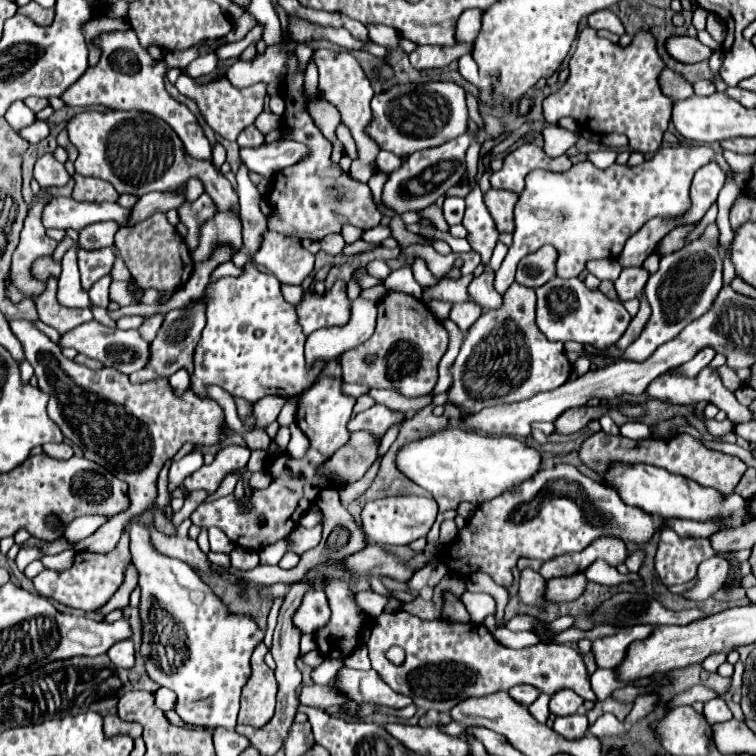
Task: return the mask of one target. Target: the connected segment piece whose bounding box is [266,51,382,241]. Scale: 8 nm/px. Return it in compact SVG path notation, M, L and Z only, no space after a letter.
M286 51L286 57L286 77L282 91L282 97L286 101L282 115L284 133L278 141L300 141L310 149L310 153L292 167L282 169L274 175L274 189L266 195L266 203L272 211L268 215L268 229L298 239L320 241L330 233L340 233L344 225L354 225L362 231L378 227L382 213L372 199L370 187L352 179L350 173L342 171L342 167L330 159L332 145L308 113L312 99L304 91L304 69L300 69L298 55L294 51Z

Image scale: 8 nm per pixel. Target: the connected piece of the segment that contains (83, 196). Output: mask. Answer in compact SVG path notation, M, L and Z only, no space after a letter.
M74 175L74 191L72 191L72 197L76 201L116 201L118 199L118 193L116 189L108 183L108 181L102 181L102 179L94 179L94 177L84 177L84 175Z

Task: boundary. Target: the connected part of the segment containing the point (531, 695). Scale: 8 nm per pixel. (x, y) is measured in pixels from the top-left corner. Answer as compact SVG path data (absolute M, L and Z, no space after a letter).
M516 685L508 693L512 695L512 699L516 699L522 705L530 705L540 695L540 691L536 691L536 687L528 687L528 685Z

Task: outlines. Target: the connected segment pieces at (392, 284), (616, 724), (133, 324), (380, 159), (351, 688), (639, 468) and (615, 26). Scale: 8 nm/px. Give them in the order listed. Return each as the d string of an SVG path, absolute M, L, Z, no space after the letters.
M406 259L406 267L404 267L404 269L392 271L392 273L386 277L386 289L388 289L388 291L404 291L404 293L414 295L416 299L420 299L422 287L420 287L420 285L416 283L416 279L412 277L410 263L412 263L412 259Z
M604 713L602 717L596 719L596 723L590 727L590 731L592 731L596 737L616 735L616 733L624 733L624 725L622 725L612 713Z
M132 315L132 317L122 317L116 321L118 329L138 329L144 323L142 315Z
M381 150L376 158L376 167L374 168L374 173L384 172L391 173L392 171L398 169L401 166L400 159L391 152Z
M342 667L330 685L356 703L378 703L396 709L412 703L412 699L408 699L406 695L392 691L374 669L356 671L350 667Z
M614 465L608 475L604 475L604 481L618 489L620 497L626 503L634 503L636 507L652 513L652 515L664 515L664 517L682 517L682 519L694 519L702 523L722 523L724 529L736 529L750 521L750 499L740 497L738 493L724 495L718 489L702 487L692 479L686 479L682 475L668 473L664 469L656 469L652 465Z
M606 9L588 15L588 25L592 29L606 29L606 31L612 31L616 35L622 35L624 33L622 21L612 11L606 11Z

